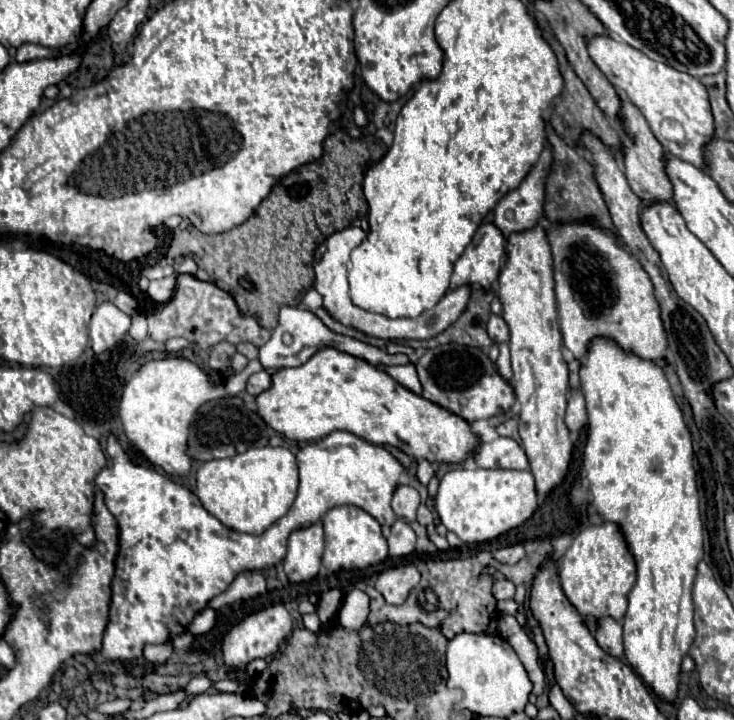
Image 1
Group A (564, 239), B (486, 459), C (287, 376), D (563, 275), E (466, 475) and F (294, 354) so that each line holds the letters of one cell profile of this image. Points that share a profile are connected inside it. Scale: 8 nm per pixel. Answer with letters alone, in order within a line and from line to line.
A D
B
C
E
F

